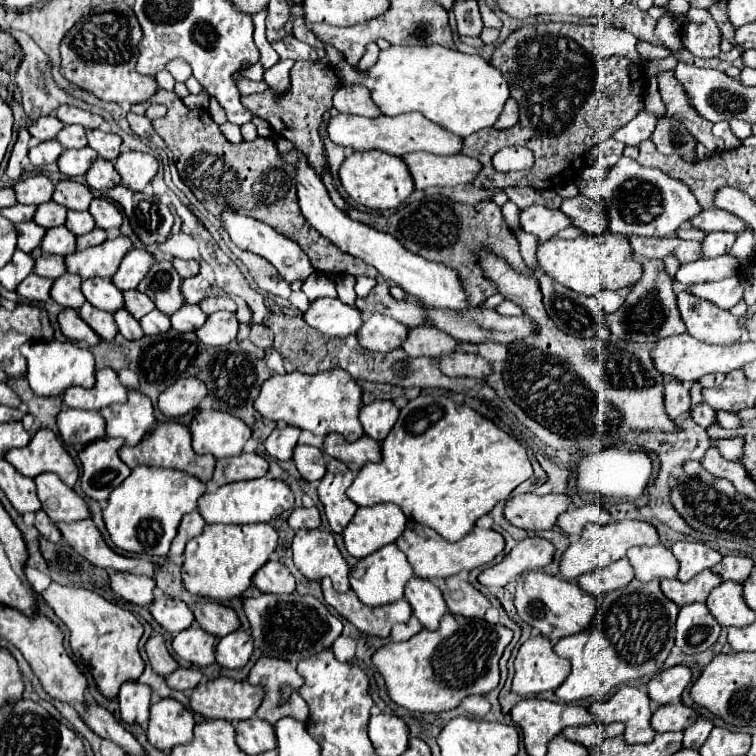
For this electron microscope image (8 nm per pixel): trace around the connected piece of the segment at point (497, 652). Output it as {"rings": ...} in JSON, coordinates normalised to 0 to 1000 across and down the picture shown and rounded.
{"rings":[[[591,811],[578,835],[560,832],[541,848],[512,851],[491,869],[491,874],[509,901],[512,922],[522,933],[549,943],[583,943],[602,938],[618,919],[642,919],[660,906],[660,872],[676,845],[679,835],[665,827],[647,827],[639,819],[615,819]]]}

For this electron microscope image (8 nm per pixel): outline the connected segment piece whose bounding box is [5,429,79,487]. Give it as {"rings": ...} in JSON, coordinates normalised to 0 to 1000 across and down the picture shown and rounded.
{"rings":[[[52,567],[36,591],[12,597],[7,607],[33,631],[49,631],[60,623],[70,623],[89,644],[97,644],[104,631],[99,610],[67,567]]]}

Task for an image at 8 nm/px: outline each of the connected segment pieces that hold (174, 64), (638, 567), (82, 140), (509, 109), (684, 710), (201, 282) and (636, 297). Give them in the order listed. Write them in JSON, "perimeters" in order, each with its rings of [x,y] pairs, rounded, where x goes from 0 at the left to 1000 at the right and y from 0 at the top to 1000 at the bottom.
{"perimeters":[[[[224,81],[224,86],[218,86],[221,89],[221,94],[237,107],[237,110],[242,110],[247,102],[253,102],[253,91],[250,91],[250,86],[245,83],[245,81]]],[[[874,718],[864,724],[835,724],[829,729],[829,739],[840,753],[840,763],[851,771],[861,766],[877,766],[877,763],[893,766],[898,755],[896,739]]],[[[86,165],[73,184],[83,192],[83,197],[107,197],[115,192],[112,171],[107,165]]],[[[673,131],[663,147],[663,155],[657,157],[657,163],[652,165],[655,171],[673,171],[684,163],[687,157],[687,144],[684,144],[684,136],[679,131]]],[[[896,927],[896,930],[882,930],[882,933],[866,938],[864,948],[861,948],[861,962],[869,970],[906,967],[922,951],[925,951],[925,946],[914,935],[906,935],[903,930]]],[[[266,364],[250,366],[239,374],[239,388],[242,388],[247,403],[258,403],[276,390],[276,374]]],[[[851,343],[851,366],[840,374],[837,390],[832,388],[824,406],[816,414],[803,417],[806,438],[827,451],[872,451],[877,446],[906,440],[906,427],[901,425],[896,401],[893,401],[890,369],[882,364],[877,343]]]]}

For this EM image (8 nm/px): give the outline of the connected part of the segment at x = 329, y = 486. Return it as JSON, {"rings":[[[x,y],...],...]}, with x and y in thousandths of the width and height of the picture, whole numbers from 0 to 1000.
{"rings":[[[435,607],[433,626],[422,639],[422,660],[430,671],[433,689],[443,705],[454,705],[459,692],[467,687],[472,668],[456,655],[459,644],[467,639],[467,626],[446,607]]]}

